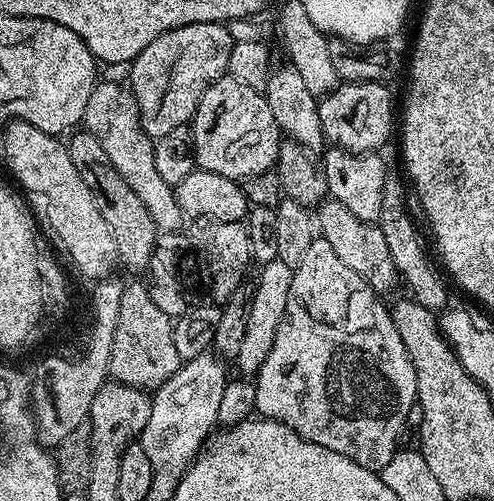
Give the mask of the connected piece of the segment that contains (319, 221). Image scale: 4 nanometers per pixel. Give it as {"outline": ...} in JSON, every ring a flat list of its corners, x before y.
{"outline":[[326,200,321,203,315,214,315,222,319,227,320,237,331,244,331,249,335,251,335,256,351,268,351,272,359,272,363,280,378,295,385,296,388,290,393,290,399,286,399,275,395,266,395,260,391,258,391,248,387,248,387,240,383,236,380,225,364,222,355,216,342,202,336,200]]}

